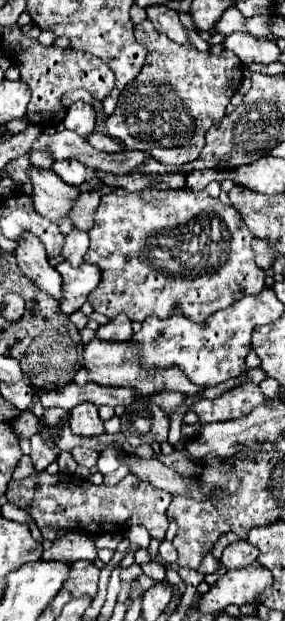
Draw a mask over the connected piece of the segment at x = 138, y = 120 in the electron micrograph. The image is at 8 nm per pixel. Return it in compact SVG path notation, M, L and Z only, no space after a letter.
M149 19L135 25L135 37L145 45L147 61L139 77L121 91L117 109L107 117L105 129L129 149L147 151L161 163L185 165L195 161L205 145L205 133L225 115L225 107L241 87L243 65L229 51L213 55L197 51L193 45L177 45L155 31Z

